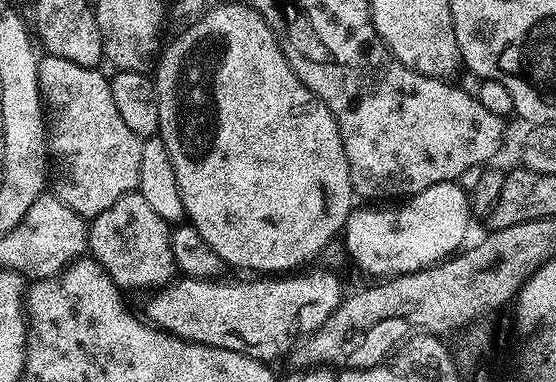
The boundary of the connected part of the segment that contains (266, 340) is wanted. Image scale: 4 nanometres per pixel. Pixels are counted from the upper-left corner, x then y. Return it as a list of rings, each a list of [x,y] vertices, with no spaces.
[[[303,270],[301,273],[286,273],[281,277],[250,277],[239,283],[225,283],[222,277],[212,279],[191,279],[178,277],[162,285],[153,292],[146,303],[145,318],[155,328],[165,331],[185,343],[199,343],[205,347],[228,349],[244,353],[270,365],[273,359],[282,359],[298,343],[298,338],[309,337],[317,333],[332,317],[332,313],[342,304],[344,290],[342,283],[330,271]]]

